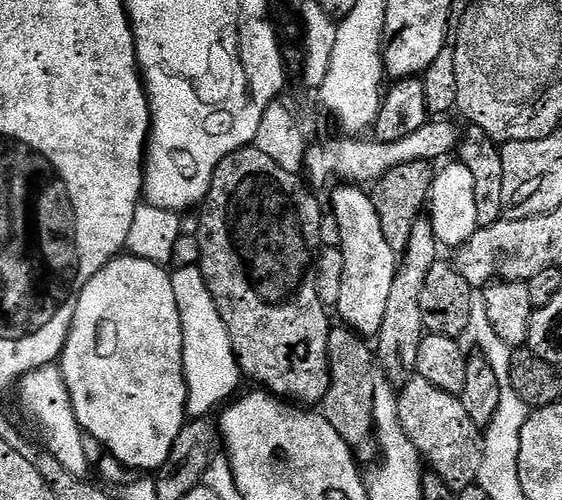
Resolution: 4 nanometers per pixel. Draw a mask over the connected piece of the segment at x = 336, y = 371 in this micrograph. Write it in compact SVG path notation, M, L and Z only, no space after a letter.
M346 325L339 326L331 328L328 334L331 383L326 397L320 404L320 413L356 453L359 462L368 465L379 454L373 425L374 385L378 378L376 355L371 344L363 336Z

